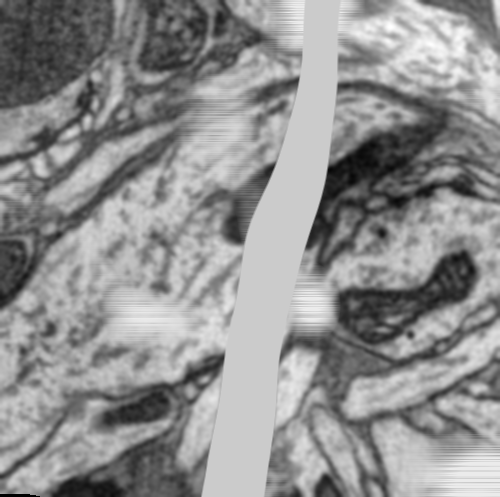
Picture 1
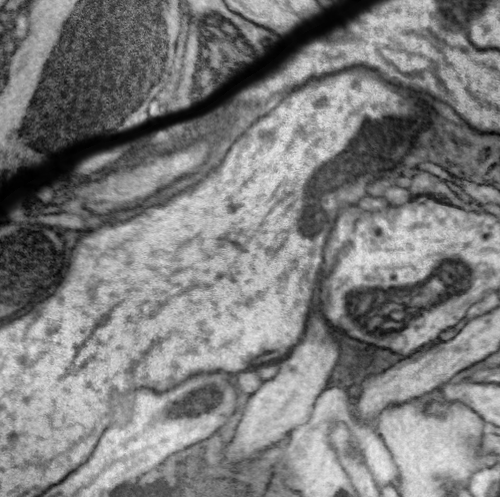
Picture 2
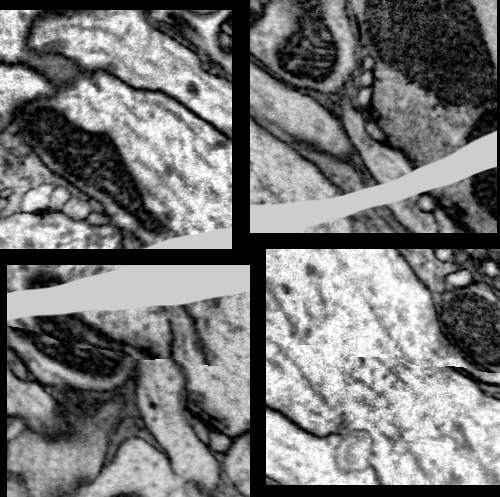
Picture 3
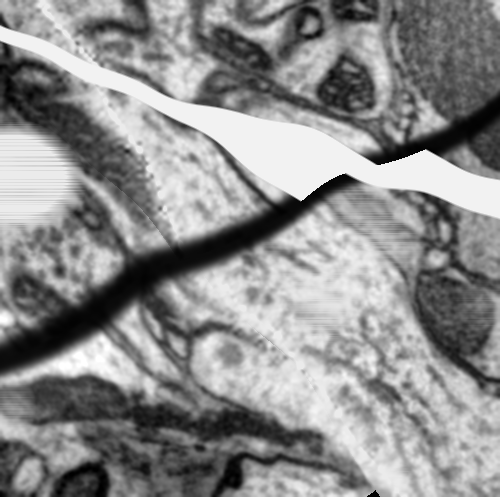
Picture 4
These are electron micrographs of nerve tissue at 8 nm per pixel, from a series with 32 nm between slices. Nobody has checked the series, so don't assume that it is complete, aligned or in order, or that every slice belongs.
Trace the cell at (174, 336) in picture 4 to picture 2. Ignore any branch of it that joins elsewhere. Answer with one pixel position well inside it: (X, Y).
(248, 381)

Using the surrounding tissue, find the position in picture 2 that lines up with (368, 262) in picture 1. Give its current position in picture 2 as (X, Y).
(370, 260)

